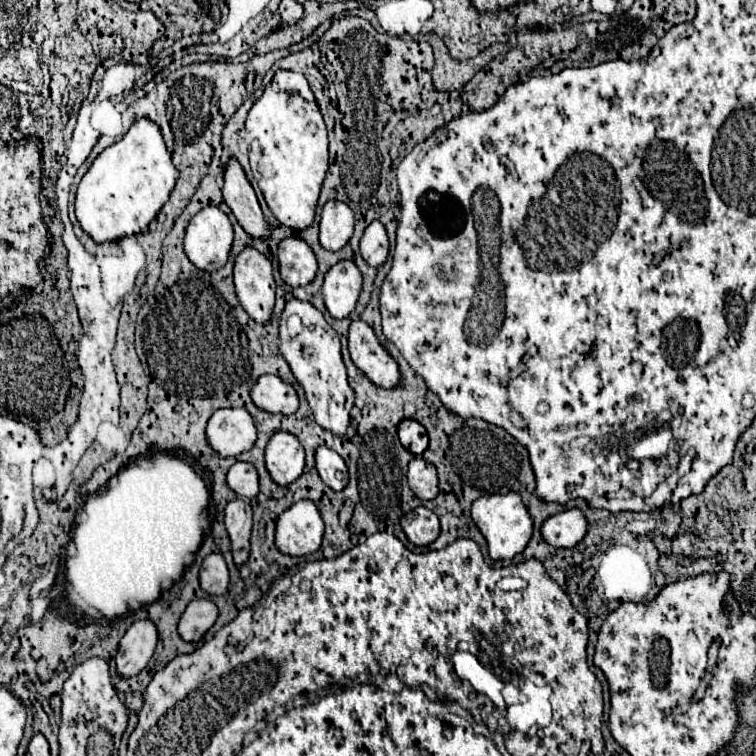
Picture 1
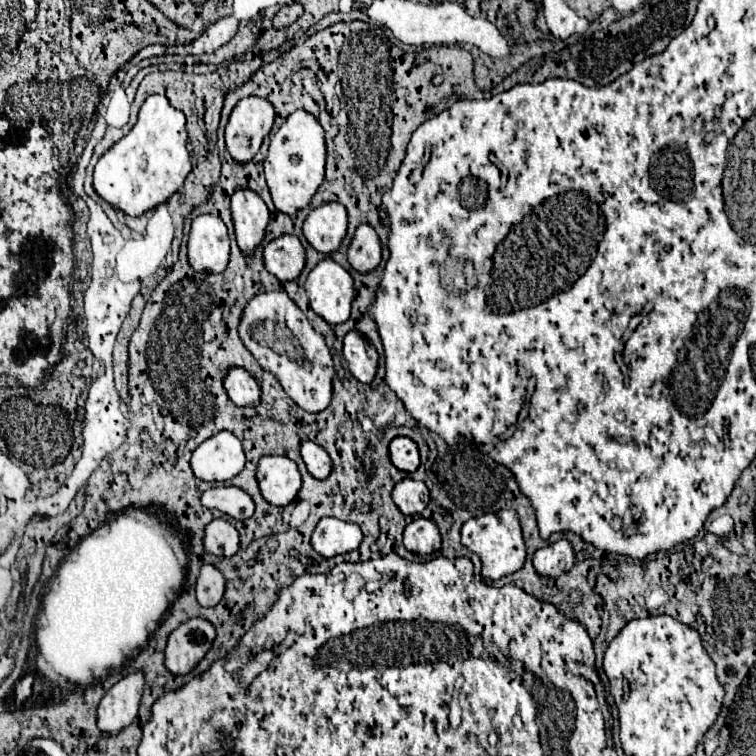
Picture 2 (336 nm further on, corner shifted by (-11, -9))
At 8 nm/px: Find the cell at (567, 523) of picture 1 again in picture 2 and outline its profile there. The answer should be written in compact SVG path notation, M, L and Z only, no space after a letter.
M565 538L557 540L555 544L547 544L545 548L539 548L533 556L535 570L547 578L555 578L569 572L573 564L575 564L575 552Z

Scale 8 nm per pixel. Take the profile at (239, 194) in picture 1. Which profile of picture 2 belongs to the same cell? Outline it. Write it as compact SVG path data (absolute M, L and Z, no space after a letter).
M247 96L237 102L225 126L225 142L233 160L247 164L259 152L263 138L271 132L275 110L265 98Z

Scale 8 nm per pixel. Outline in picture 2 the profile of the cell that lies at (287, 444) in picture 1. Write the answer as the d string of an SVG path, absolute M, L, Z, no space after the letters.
M263 456L257 466L257 480L263 498L273 506L287 506L301 490L299 468L287 456Z

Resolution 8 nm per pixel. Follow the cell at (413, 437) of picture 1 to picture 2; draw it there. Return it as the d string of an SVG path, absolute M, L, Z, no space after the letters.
M397 436L389 444L391 462L403 472L415 472L419 466L419 448L407 436Z

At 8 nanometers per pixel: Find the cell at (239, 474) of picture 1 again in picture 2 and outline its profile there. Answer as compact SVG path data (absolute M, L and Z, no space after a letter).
M213 486L205 490L201 496L201 504L207 508L215 508L235 520L245 520L255 512L251 496L237 486Z

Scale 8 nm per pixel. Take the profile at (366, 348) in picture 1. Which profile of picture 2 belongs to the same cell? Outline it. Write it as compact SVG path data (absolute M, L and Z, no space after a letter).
M351 330L345 336L343 354L345 354L345 360L347 360L351 374L359 382L363 382L363 384L373 382L373 378L377 374L379 354L377 354L375 346L359 330Z

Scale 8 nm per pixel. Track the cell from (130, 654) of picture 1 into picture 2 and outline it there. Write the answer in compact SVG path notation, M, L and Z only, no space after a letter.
M131 672L127 674L121 682L113 684L107 694L103 696L101 704L99 704L99 714L97 714L97 724L105 734L115 734L119 732L123 726L129 726L133 722L133 718L137 716L139 710L139 702L141 702L141 694L145 690L145 676L143 672Z

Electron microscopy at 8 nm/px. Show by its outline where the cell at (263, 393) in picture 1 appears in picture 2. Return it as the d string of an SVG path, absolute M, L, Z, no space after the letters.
M231 368L223 382L229 398L243 408L253 408L261 402L261 386L243 368Z

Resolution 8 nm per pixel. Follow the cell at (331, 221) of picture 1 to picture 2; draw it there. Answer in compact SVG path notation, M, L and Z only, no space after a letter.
M327 202L315 208L303 224L303 234L317 252L321 254L337 252L347 234L345 206L339 202Z

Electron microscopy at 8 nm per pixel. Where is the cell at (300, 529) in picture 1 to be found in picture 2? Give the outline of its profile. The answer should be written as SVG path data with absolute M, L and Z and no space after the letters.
M321 518L313 530L311 546L325 558L333 558L337 554L345 554L357 550L361 544L361 530L357 524L343 522L337 518Z

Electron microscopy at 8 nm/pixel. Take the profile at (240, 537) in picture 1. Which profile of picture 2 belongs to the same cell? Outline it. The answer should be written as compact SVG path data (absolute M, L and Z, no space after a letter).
M217 518L207 524L205 550L217 556L233 556L239 552L239 530L225 518Z

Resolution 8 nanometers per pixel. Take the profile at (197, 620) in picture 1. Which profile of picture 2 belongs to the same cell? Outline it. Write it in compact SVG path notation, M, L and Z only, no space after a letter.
M191 618L171 632L165 648L165 666L171 674L187 674L207 654L215 640L215 626L205 618Z

